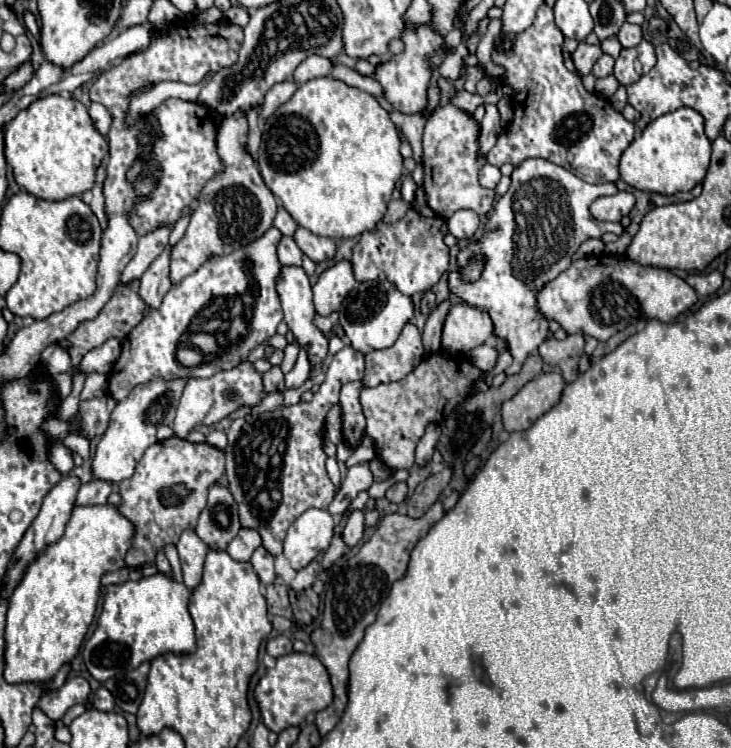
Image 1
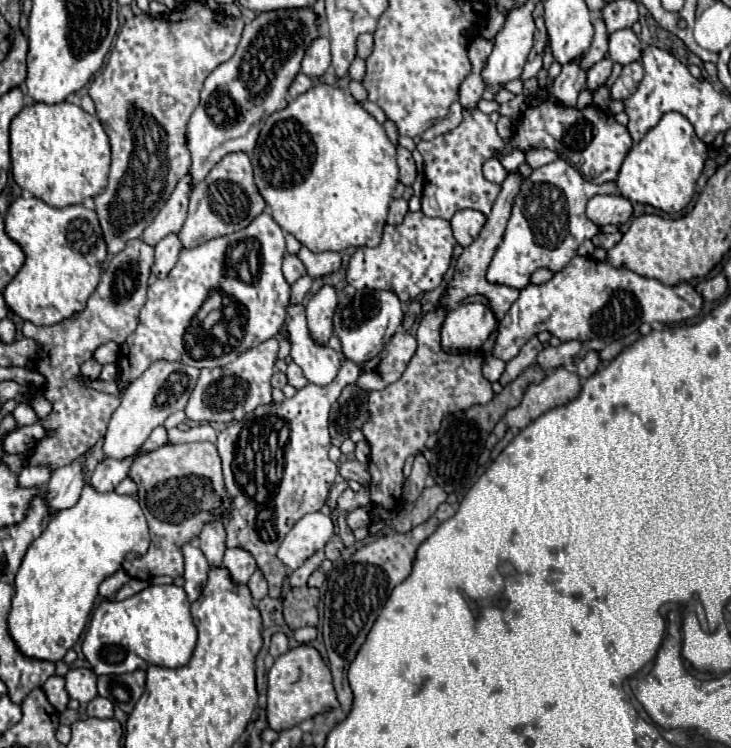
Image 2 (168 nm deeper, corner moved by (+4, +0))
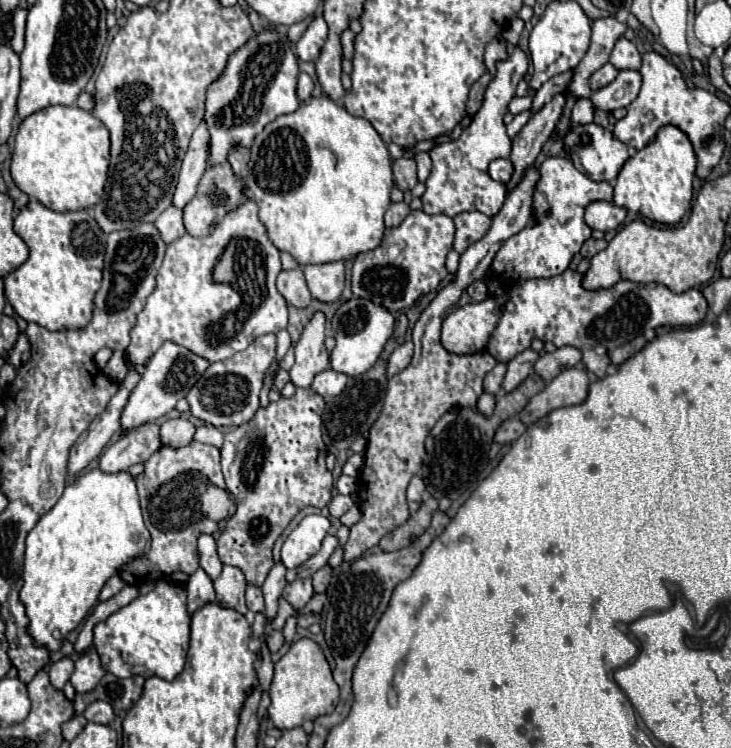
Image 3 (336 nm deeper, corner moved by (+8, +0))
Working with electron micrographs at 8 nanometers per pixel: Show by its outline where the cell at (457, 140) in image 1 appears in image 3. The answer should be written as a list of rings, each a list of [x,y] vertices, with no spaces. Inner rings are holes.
[[[515,46],[505,60],[497,62],[497,72],[485,88],[483,104],[479,112],[473,116],[471,124],[463,130],[463,134],[457,140],[451,140],[447,144],[437,144],[429,150],[433,168],[425,182],[425,194],[421,196],[425,214],[445,214],[453,218],[467,210],[479,210],[485,216],[493,218],[501,210],[507,192],[501,182],[491,180],[487,166],[491,160],[503,156],[509,158],[511,154],[511,140],[505,132],[503,114],[507,112],[507,104],[515,96],[515,88],[519,80],[527,72],[527,64],[529,64],[527,54],[519,46]]]

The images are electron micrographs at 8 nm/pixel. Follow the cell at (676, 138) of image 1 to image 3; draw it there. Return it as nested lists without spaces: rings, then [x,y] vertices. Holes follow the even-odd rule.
[[[661,126],[653,142],[637,150],[621,168],[615,180],[613,204],[627,210],[639,212],[641,216],[661,222],[675,224],[683,218],[693,198],[693,178],[697,170],[697,154],[683,130],[677,126]]]

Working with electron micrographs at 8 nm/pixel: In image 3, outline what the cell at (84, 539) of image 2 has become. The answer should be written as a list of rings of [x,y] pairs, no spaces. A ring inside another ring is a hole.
[[[93,468],[79,474],[73,484],[65,486],[59,502],[37,522],[25,542],[23,588],[19,598],[29,618],[27,634],[33,638],[35,646],[57,652],[61,648],[61,640],[55,640],[51,632],[59,630],[63,636],[67,636],[71,630],[75,630],[85,620],[89,610],[97,604],[99,592],[105,582],[115,576],[123,564],[145,554],[150,545],[151,537],[141,516],[133,476],[129,476],[127,472],[105,474],[99,468]]]

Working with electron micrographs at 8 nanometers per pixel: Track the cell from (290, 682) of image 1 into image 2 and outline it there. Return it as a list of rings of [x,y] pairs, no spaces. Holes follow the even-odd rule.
[[[301,644],[289,650],[287,654],[279,656],[271,666],[267,678],[269,678],[267,720],[269,720],[269,726],[277,732],[299,726],[303,720],[339,706],[337,694],[333,688],[331,670],[311,644]]]

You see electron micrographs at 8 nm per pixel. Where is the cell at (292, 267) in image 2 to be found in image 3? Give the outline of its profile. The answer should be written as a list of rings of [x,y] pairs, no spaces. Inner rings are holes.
[[[301,268],[281,270],[281,274],[277,276],[277,288],[285,296],[287,304],[291,304],[291,306],[305,308],[311,300],[311,294],[305,284],[305,276],[303,276]]]

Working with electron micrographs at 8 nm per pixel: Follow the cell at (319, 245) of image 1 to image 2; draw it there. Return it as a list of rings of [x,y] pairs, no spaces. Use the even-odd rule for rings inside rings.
[[[301,248],[301,252],[297,254],[299,260],[305,264],[307,274],[315,280],[327,274],[333,274],[341,268],[341,256],[337,252],[321,252],[321,254],[313,254],[311,250]]]

